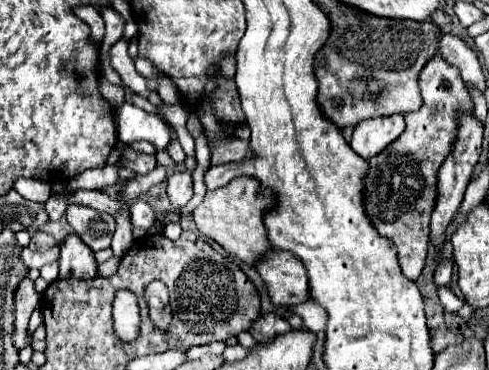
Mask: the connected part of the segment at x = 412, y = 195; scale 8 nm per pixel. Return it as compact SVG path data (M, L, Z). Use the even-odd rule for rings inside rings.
M434 54L420 72L420 90L424 104L418 112L406 114L406 130L388 150L370 158L366 180L366 214L376 230L390 238L398 248L398 260L406 278L416 280L424 268L430 240L430 214L436 200L436 174L452 148L456 136L456 114L472 110L472 100L464 88L460 72ZM394 154L400 156L400 166Z

